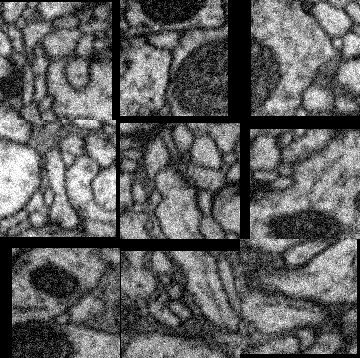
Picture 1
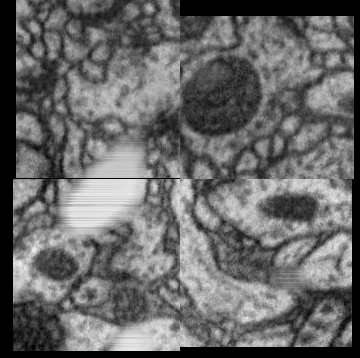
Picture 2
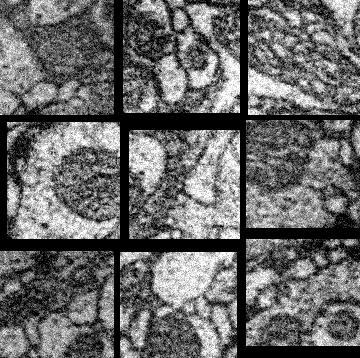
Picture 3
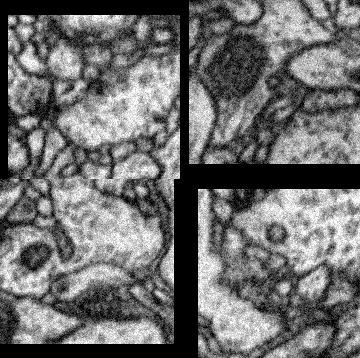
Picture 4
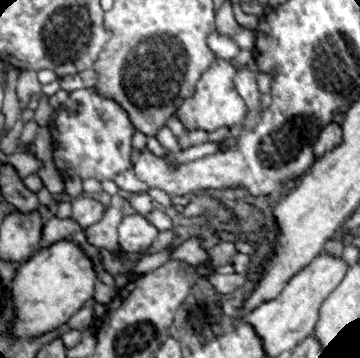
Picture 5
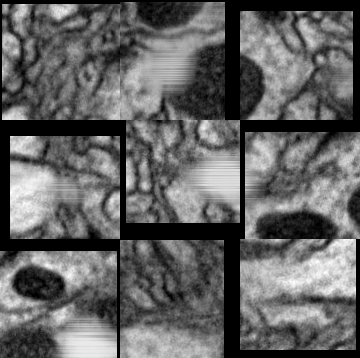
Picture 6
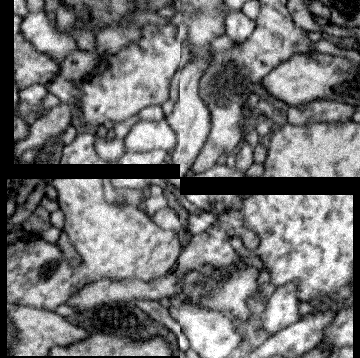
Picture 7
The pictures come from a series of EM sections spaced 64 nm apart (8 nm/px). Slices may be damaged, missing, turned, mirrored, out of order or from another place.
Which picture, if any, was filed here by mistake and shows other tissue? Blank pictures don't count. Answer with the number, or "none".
3

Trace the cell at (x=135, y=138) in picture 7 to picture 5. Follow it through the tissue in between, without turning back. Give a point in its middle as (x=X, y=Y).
(x=87, y=212)

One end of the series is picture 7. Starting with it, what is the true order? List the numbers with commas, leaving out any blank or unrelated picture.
7, 4, 2, 1, 6, 5

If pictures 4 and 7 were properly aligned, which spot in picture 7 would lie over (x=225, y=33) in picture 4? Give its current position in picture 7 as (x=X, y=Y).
(x=215, y=46)

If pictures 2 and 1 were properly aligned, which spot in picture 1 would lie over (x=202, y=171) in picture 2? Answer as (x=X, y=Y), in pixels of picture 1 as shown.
(x=207, y=159)

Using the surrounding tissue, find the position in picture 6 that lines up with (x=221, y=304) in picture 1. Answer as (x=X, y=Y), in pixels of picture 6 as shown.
(x=204, y=293)

